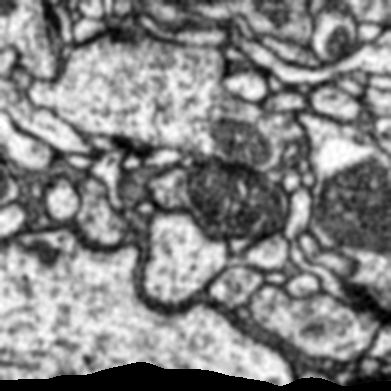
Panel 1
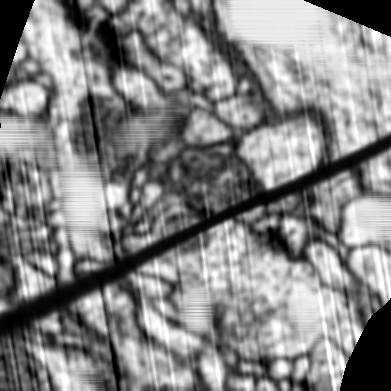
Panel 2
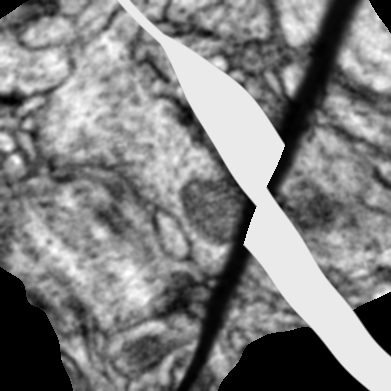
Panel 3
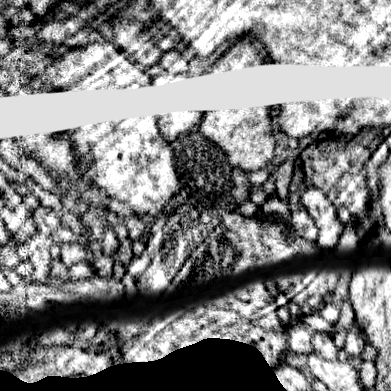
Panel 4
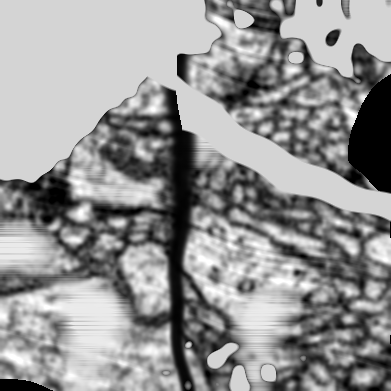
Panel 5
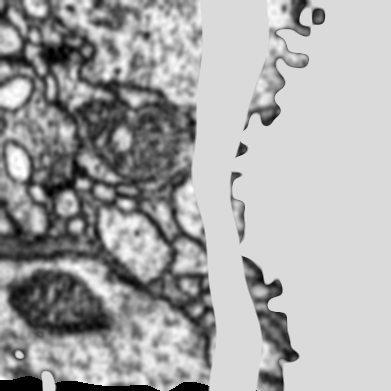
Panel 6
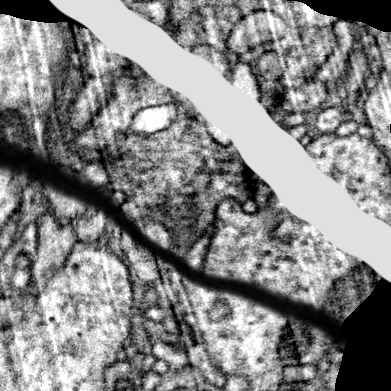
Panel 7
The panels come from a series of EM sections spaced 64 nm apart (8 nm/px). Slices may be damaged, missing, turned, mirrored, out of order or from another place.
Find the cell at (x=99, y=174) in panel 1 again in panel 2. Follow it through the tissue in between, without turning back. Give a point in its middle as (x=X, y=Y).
(x=296, y=233)

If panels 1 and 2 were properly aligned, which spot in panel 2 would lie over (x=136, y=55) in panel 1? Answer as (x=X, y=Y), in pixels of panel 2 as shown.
(x=242, y=328)

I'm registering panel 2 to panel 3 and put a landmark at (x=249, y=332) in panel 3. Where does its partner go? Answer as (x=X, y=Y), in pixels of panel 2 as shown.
(x=31, y=198)

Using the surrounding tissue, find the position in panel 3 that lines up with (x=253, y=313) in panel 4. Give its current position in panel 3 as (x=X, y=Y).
(x=55, y=197)

